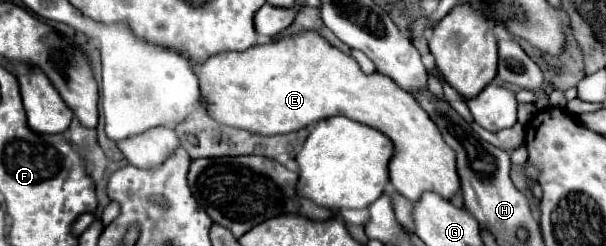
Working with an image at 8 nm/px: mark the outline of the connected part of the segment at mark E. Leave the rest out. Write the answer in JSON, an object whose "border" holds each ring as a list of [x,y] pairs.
{"border":[[[314,31],[298,33],[278,43],[254,45],[244,53],[214,55],[204,65],[194,65],[194,71],[200,77],[200,87],[206,103],[210,105],[210,115],[222,125],[248,129],[260,135],[278,135],[310,127],[316,121],[328,119],[332,115],[346,115],[358,123],[382,131],[394,141],[394,161],[390,161],[390,183],[406,199],[418,201],[426,191],[434,191],[440,197],[450,199],[460,189],[454,151],[442,141],[438,127],[430,121],[428,113],[420,109],[418,101],[414,101],[414,97],[410,97],[410,93],[406,93],[404,89],[400,89],[390,77],[382,73],[362,73],[362,69],[350,55],[328,45],[326,39],[322,41],[322,37]]]}

